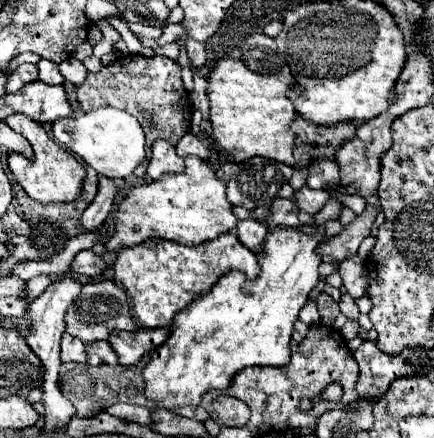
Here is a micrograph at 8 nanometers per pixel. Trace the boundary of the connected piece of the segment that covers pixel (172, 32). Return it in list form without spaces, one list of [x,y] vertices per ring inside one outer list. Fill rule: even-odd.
[[[169,24],[163,29],[163,33],[158,39],[138,38],[144,47],[156,49],[166,44],[177,41],[178,39],[188,39],[189,35],[181,24]]]

